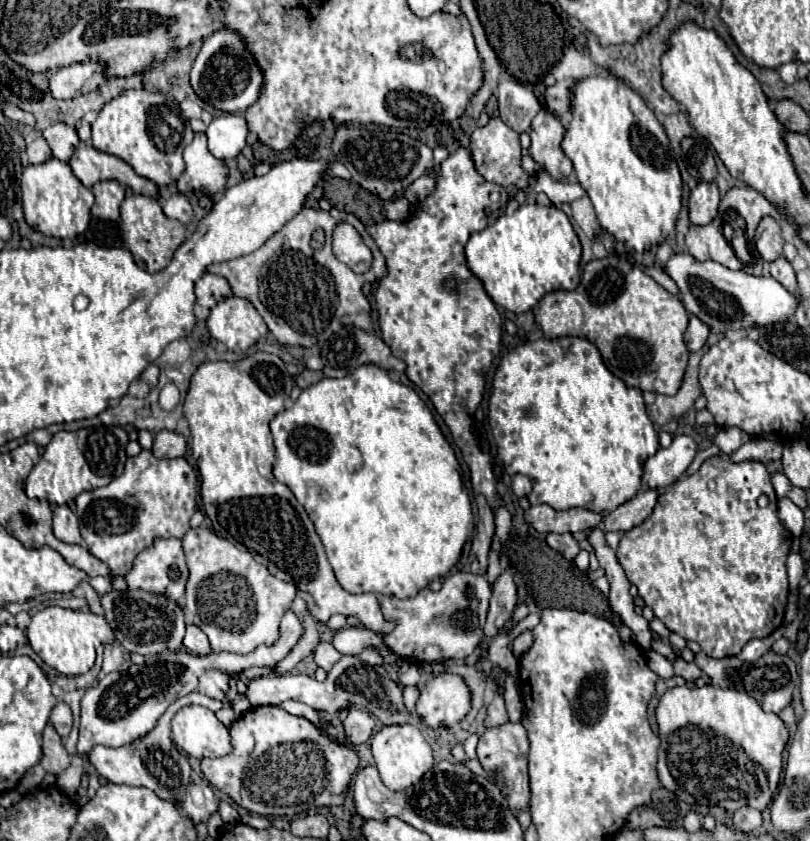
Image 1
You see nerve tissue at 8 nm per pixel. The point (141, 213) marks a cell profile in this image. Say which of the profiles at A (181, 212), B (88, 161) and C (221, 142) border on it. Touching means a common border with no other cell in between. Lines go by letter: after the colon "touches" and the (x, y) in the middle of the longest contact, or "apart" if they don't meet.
A: touches (169, 217)
B: touches (146, 195)
C: apart

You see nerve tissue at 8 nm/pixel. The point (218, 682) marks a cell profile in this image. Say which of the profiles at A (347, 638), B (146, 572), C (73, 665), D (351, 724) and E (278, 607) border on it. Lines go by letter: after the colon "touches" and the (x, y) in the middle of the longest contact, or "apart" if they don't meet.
A: apart
B: apart
C: apart
D: apart
E: apart

